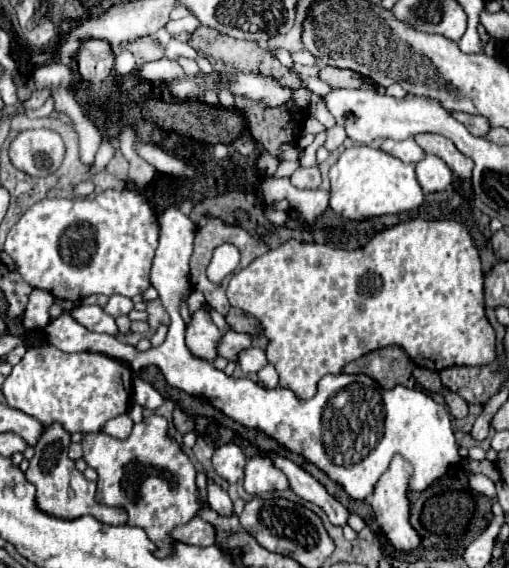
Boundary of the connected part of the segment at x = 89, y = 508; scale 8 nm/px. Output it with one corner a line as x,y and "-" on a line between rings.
62,423
44,425
42,435
34,447
36,455
30,459
30,467
26,471
26,479
32,485
36,485
38,509
60,519
78,519
84,515
92,515
100,523
126,523
126,513
122,509
102,505
94,499
96,483
84,479
84,475
74,467
74,461
68,457
68,447
70,447
70,433
62,427

